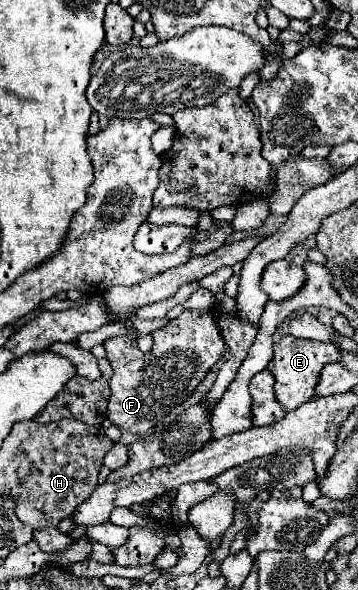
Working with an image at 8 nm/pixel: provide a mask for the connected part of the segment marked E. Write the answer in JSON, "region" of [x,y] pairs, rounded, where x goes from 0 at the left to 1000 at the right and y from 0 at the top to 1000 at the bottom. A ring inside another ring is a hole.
{"region":[[[796,568],[768,581],[768,602],[751,612],[751,629],[768,639],[768,673],[796,690],[796,697],[813,697],[841,683],[863,680],[869,673],[880,673],[874,656],[902,619],[930,612],[947,612],[947,592],[936,581],[830,575],[818,568]]]}

